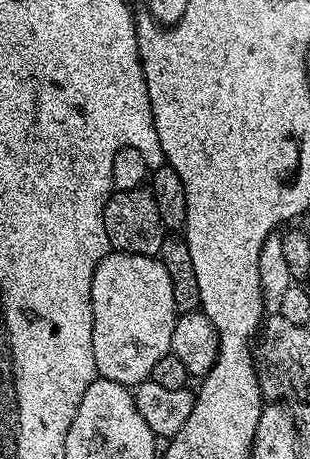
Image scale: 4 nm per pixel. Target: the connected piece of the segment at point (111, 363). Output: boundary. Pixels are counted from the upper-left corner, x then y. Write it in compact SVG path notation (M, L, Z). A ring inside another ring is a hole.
M110 251L92 274L92 352L100 377L133 388L148 381L151 369L165 354L170 353L171 335L179 311L174 306L171 276L160 259L146 254Z

